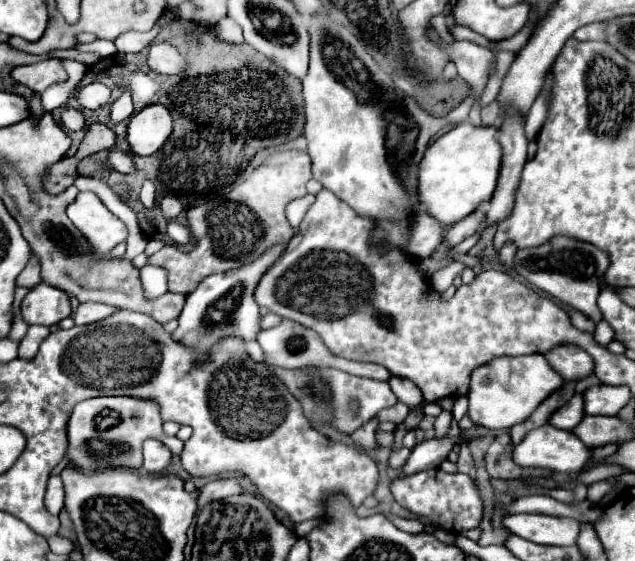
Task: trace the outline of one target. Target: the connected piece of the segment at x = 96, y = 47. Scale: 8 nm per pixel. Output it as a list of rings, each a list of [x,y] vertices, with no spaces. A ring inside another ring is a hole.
[[[95,40],[92,43],[79,44],[75,49],[86,53],[96,53],[101,58],[113,56],[117,53],[114,43],[107,40]]]

